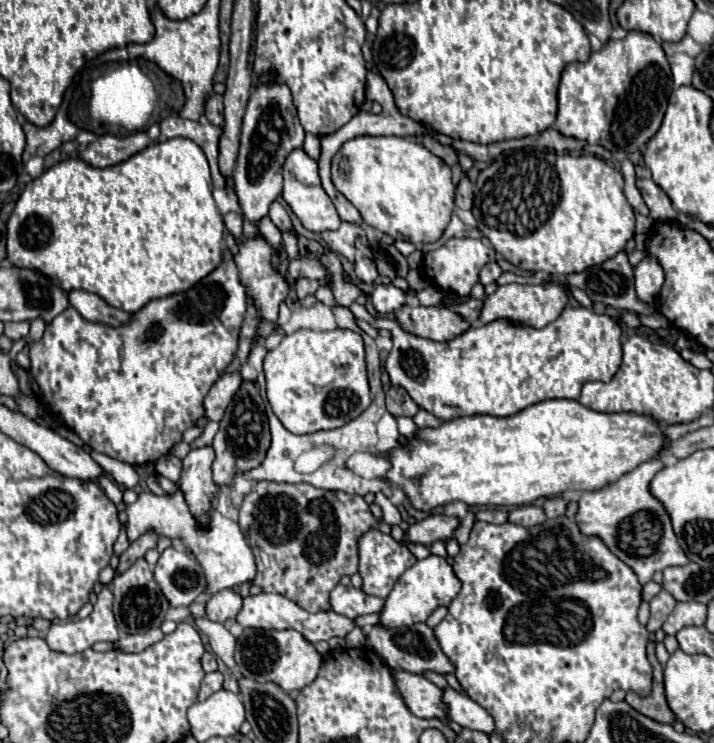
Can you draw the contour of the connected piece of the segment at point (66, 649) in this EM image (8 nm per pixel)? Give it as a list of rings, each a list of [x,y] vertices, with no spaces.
[[[102,588],[94,610],[88,618],[80,622],[52,624],[46,636],[46,644],[54,652],[76,654],[88,650],[96,642],[116,642],[118,628],[112,614],[112,592]]]

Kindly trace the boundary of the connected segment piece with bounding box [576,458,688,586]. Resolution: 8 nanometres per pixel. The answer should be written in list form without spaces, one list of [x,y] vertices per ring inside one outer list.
[[[660,458],[648,460],[634,468],[632,472],[620,476],[614,484],[600,490],[584,492],[582,498],[578,500],[576,522],[582,534],[600,536],[604,544],[636,572],[642,586],[652,580],[652,574],[656,570],[688,564],[688,558],[676,540],[664,504],[650,492],[650,480],[662,468],[664,464]]]

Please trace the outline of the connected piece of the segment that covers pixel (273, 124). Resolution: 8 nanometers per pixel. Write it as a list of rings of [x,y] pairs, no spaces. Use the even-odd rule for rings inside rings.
[[[260,78],[254,84],[242,134],[240,134],[240,152],[238,152],[238,168],[234,176],[236,194],[240,200],[242,214],[258,222],[262,216],[268,214],[268,206],[276,200],[282,192],[282,166],[288,154],[304,144],[304,130],[296,118],[296,106],[292,106],[292,92],[282,82],[272,82],[272,78]]]

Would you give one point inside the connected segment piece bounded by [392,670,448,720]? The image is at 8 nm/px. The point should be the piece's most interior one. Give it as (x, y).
(423, 698)

